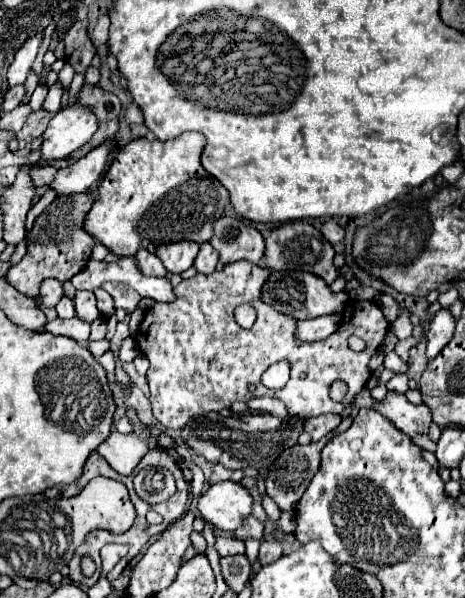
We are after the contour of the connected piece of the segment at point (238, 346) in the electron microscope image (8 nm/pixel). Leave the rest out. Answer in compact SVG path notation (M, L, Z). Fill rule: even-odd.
M239 260L207 276L197 274L195 278L183 280L177 284L173 302L155 304L145 312L135 342L151 362L147 382L153 416L167 430L181 430L187 420L197 414L221 412L231 408L233 402L249 402L253 398L247 390L249 384L257 386L257 396L281 400L291 416L307 418L327 412L345 414L355 394L367 386L367 380L371 378L369 360L389 332L389 322L379 304L351 300L347 316L343 316L343 326L339 326L335 334L319 342L303 342L295 334L297 320L263 302L261 290L269 274L269 268ZM239 304L251 304L257 310L257 320L251 330L245 330L235 322L235 308ZM351 336L361 338L365 350L351 350ZM279 360L289 360L291 380L281 390L269 390L261 384L261 376ZM335 380L345 380L349 384L349 394L343 402L333 402L329 398L329 386Z

